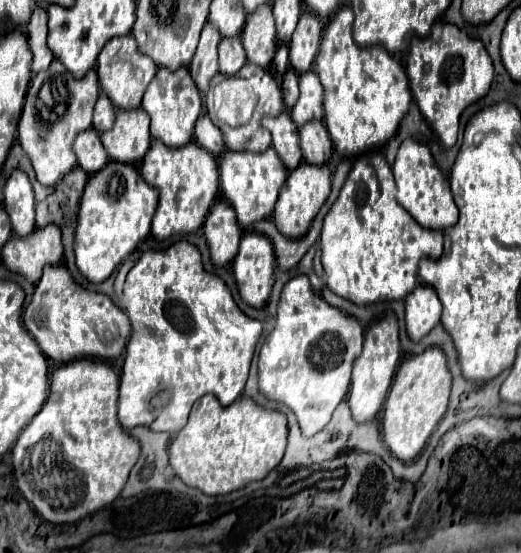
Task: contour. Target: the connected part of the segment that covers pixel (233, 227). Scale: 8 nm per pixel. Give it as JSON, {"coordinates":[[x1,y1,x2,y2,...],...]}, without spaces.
{"coordinates":[[225,201,213,203,203,225,203,233,211,247,211,259,215,265,227,265,233,261,237,255,241,231,243,229,237,225,231,205]]}

